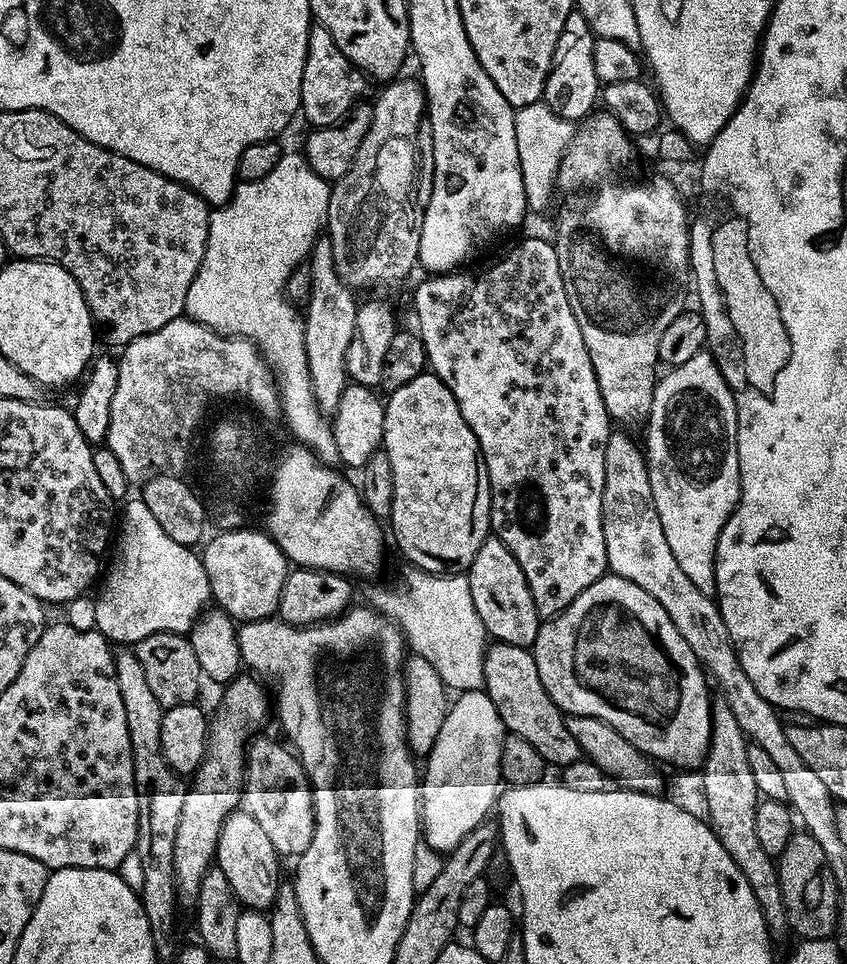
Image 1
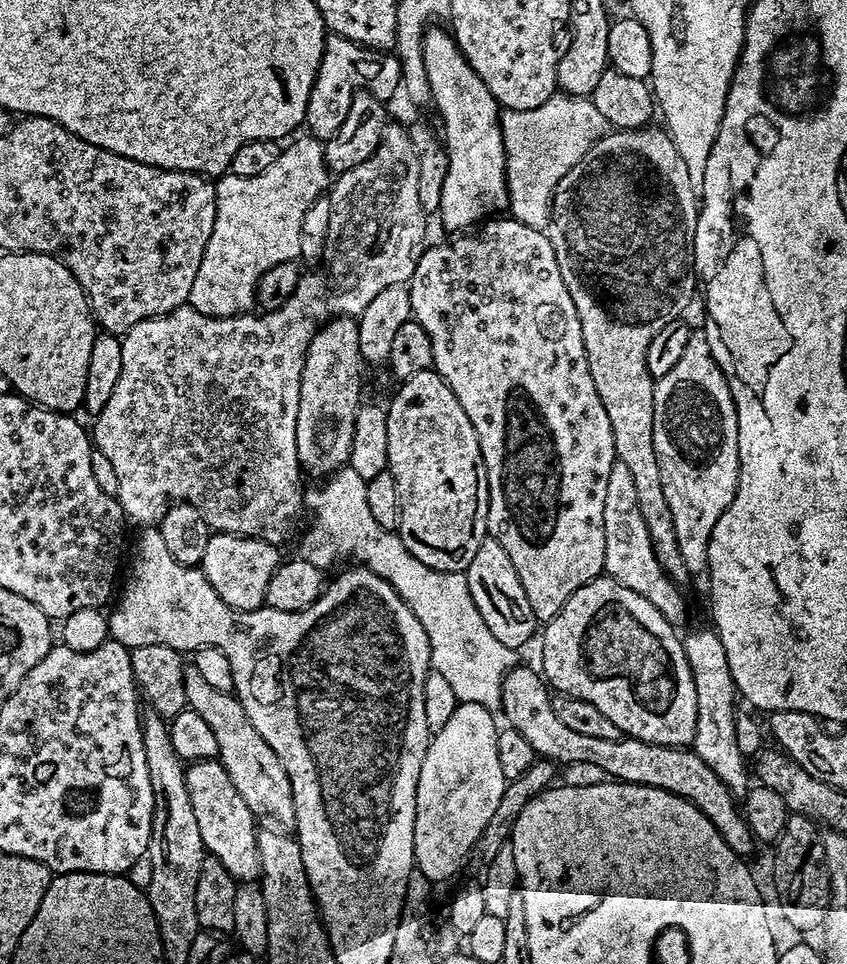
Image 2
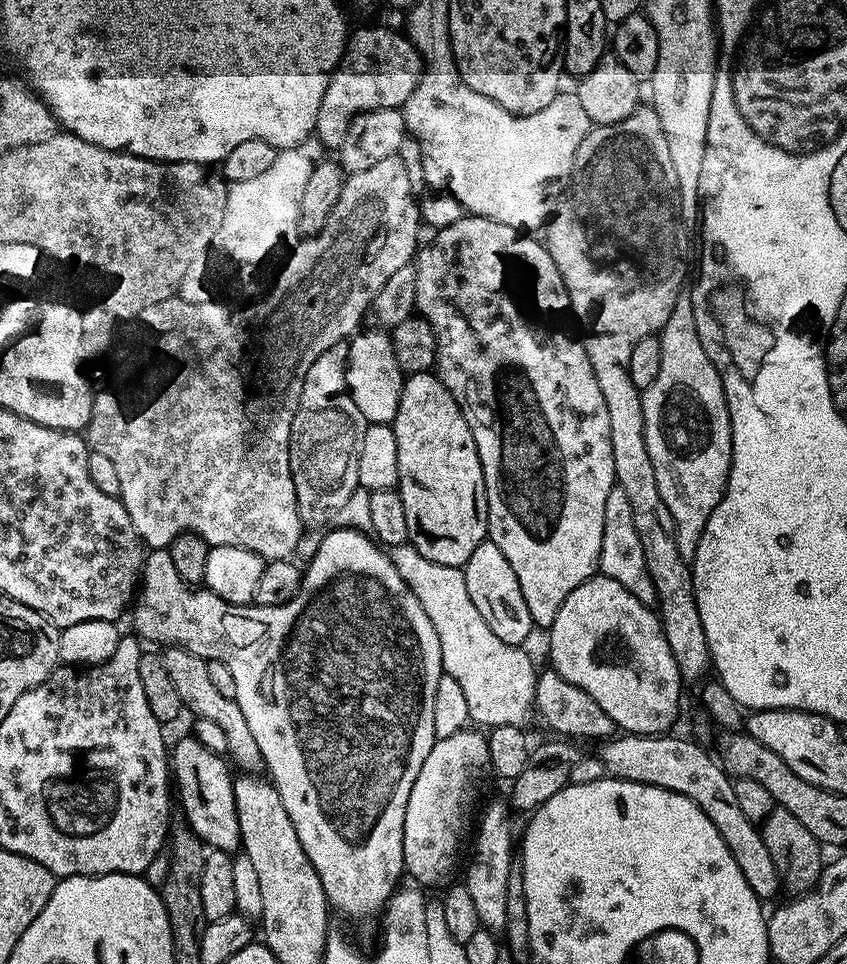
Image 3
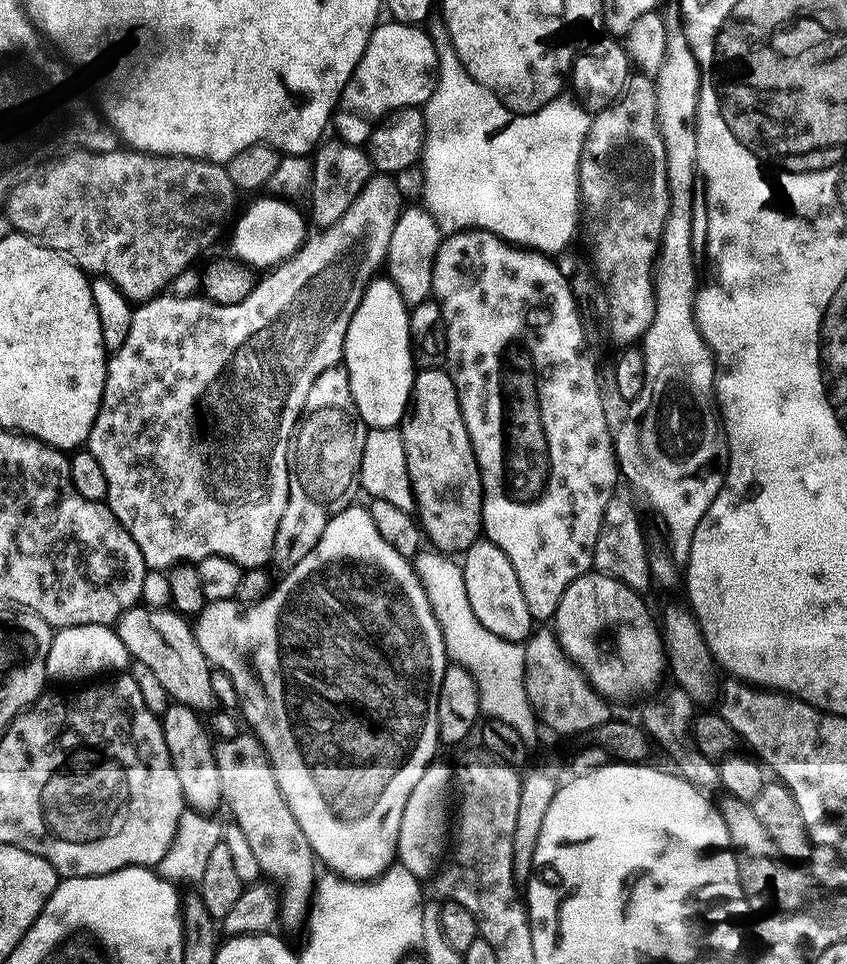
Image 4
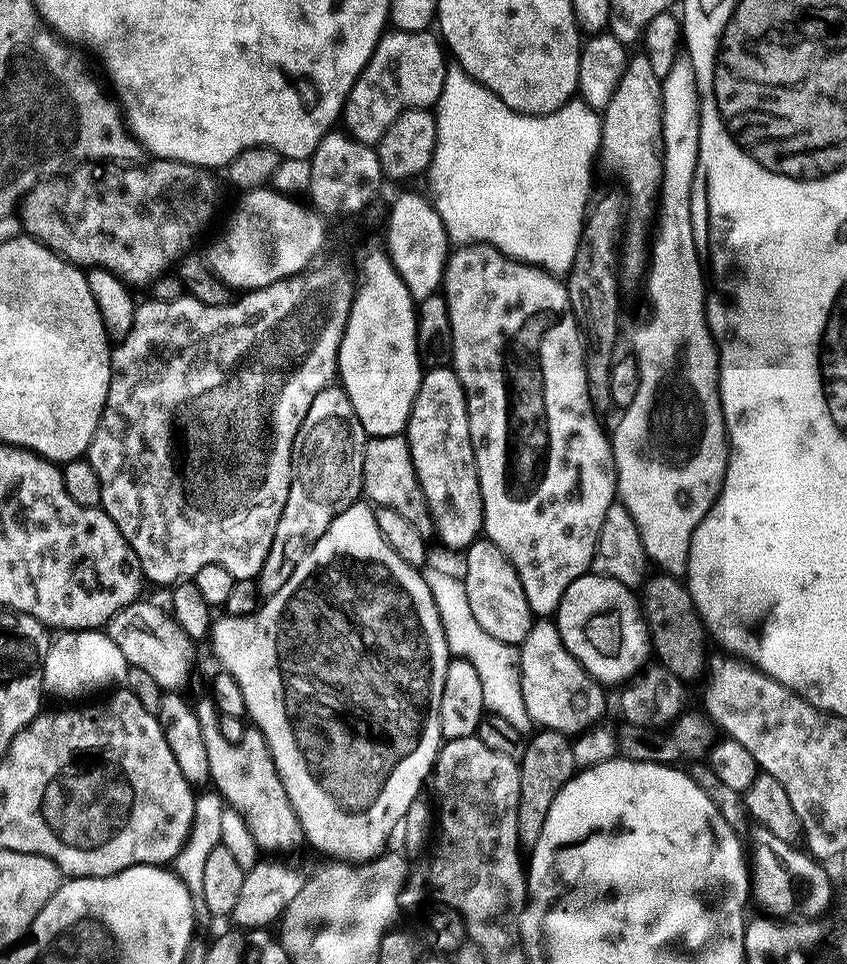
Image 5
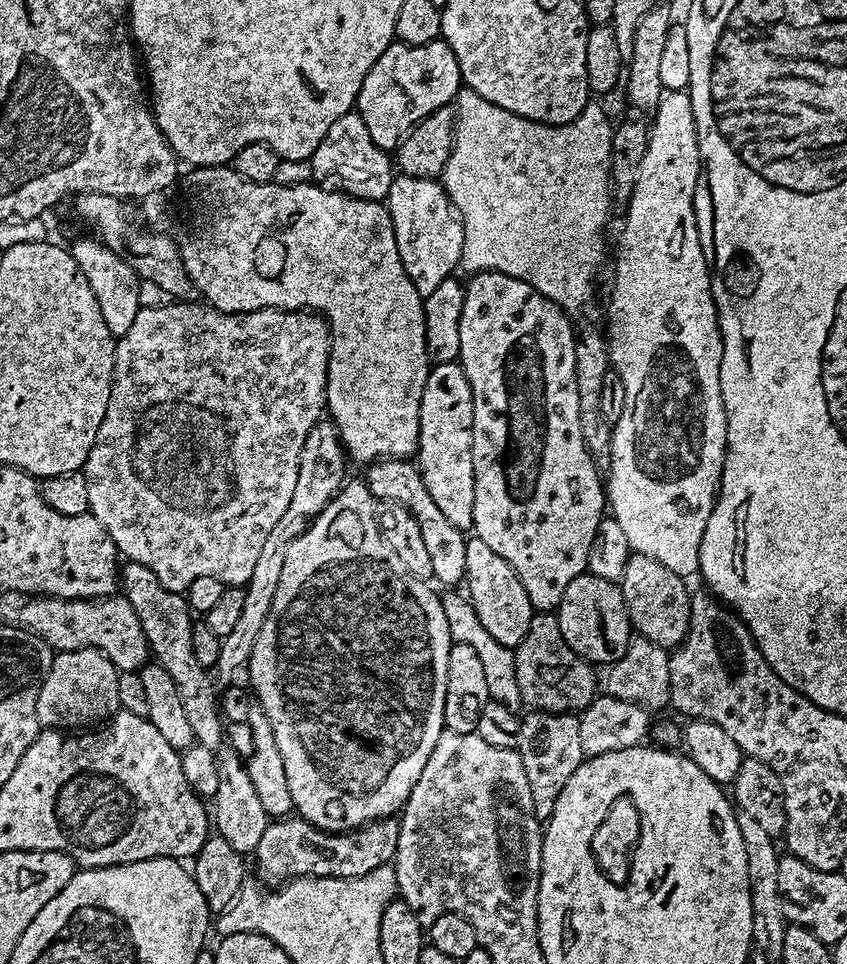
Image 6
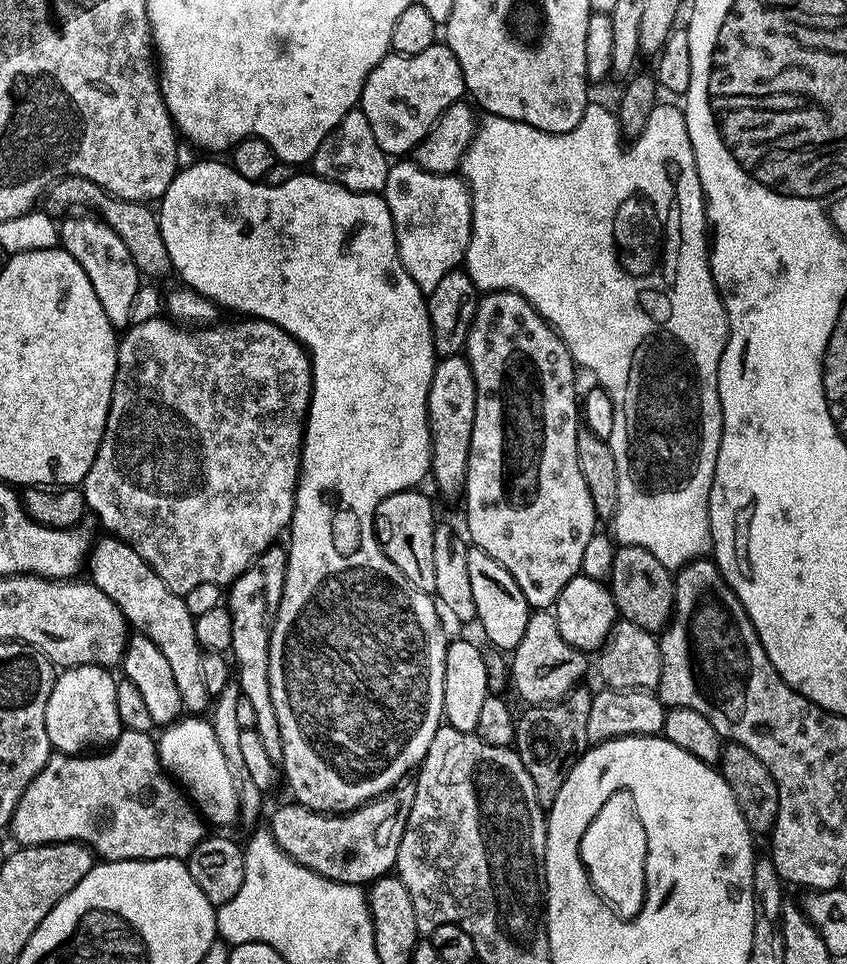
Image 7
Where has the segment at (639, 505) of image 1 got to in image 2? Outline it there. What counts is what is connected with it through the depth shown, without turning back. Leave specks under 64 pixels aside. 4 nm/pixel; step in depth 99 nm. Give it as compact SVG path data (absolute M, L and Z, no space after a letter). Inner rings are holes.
M619 462L610 466L610 478L606 482L606 506L602 506L602 522L606 534L604 572L622 586L634 590L634 594L642 594L646 602L658 606L660 613L674 626L686 623L688 604L680 593L683 591L676 581L664 573L654 554L650 530L646 530L642 510L638 510L638 494L634 487L634 478L631 477L630 470Z

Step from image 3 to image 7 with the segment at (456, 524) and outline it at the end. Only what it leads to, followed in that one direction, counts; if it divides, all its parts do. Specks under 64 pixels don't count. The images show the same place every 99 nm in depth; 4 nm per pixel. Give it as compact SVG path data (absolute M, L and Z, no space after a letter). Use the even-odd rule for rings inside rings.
M467 355L446 356L436 361L434 378L428 395L428 425L432 435L431 479L448 496L465 491L468 478L470 438L474 430L476 409L476 383Z

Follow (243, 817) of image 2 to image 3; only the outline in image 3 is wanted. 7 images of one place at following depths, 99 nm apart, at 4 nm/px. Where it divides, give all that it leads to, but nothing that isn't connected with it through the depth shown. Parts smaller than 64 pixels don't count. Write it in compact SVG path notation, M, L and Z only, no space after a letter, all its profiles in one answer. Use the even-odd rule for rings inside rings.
M195 735L184 736L170 748L170 772L174 777L174 788L180 791L180 804L184 807L187 827L195 832L197 838L208 848L217 848L232 854L240 848L240 831L238 830L238 814L234 806L233 773L228 773L229 765L224 765L225 757L210 751L202 742L196 740Z

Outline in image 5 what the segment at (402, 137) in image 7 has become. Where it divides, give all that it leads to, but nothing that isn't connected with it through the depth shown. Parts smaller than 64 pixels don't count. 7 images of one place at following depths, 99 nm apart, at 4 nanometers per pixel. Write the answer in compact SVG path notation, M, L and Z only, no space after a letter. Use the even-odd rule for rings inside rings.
M385 31L366 66L358 74L344 104L342 124L348 135L358 142L375 146L403 112L411 108L431 109L435 105L442 94L449 65L444 64L446 52L441 41L432 35L431 31Z

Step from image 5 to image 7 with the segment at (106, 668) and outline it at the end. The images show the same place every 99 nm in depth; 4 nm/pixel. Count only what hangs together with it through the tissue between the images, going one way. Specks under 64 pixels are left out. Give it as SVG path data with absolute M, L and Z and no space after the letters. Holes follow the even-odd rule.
M99 664L65 668L57 675L46 704L46 738L50 738L56 752L79 756L115 744L122 725L116 701L117 677L112 675Z

